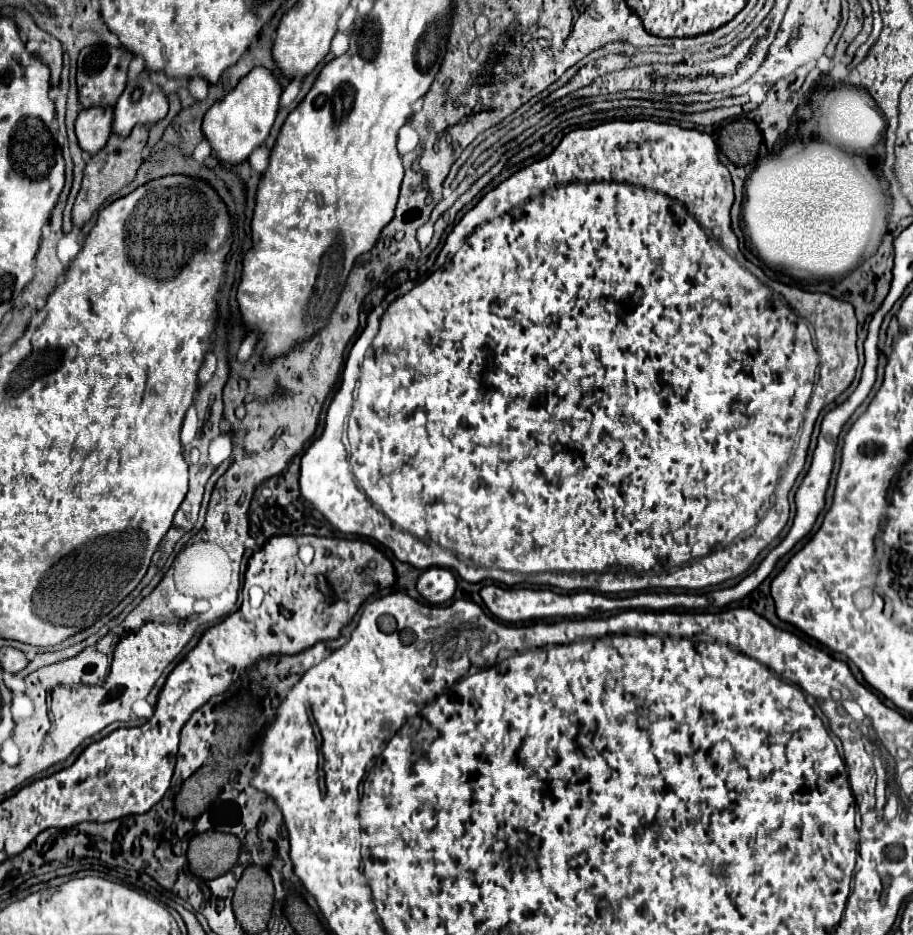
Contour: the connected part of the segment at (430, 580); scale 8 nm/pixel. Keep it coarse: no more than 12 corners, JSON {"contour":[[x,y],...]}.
{"contour":[[450,569],[425,570],[416,588],[430,604],[451,599],[457,578]]}

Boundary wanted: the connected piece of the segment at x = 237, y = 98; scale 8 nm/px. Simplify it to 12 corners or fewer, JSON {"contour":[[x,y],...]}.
{"contour":[[255,68],[211,106],[201,130],[219,162],[263,146],[281,86]]}

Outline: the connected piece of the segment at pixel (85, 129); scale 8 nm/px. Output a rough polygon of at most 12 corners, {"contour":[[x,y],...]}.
{"contour":[[81,110],[75,122],[81,150],[97,154],[109,140],[111,110]]}

